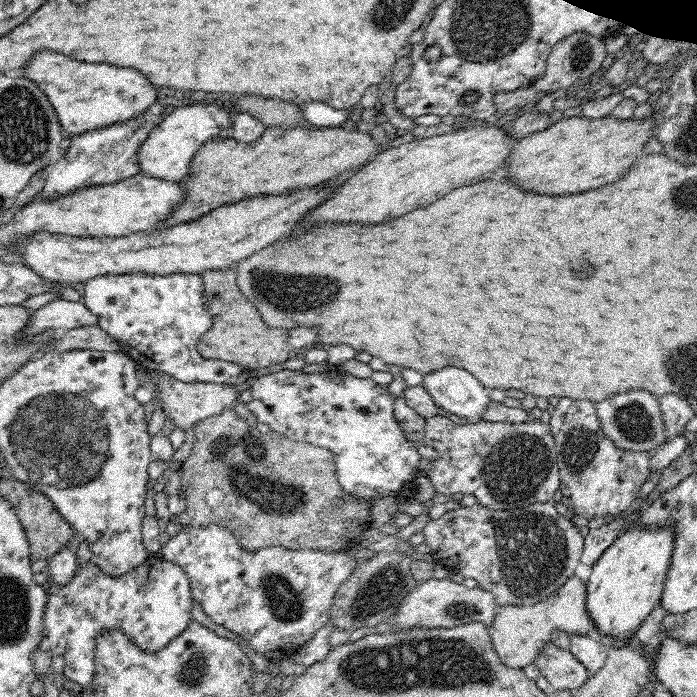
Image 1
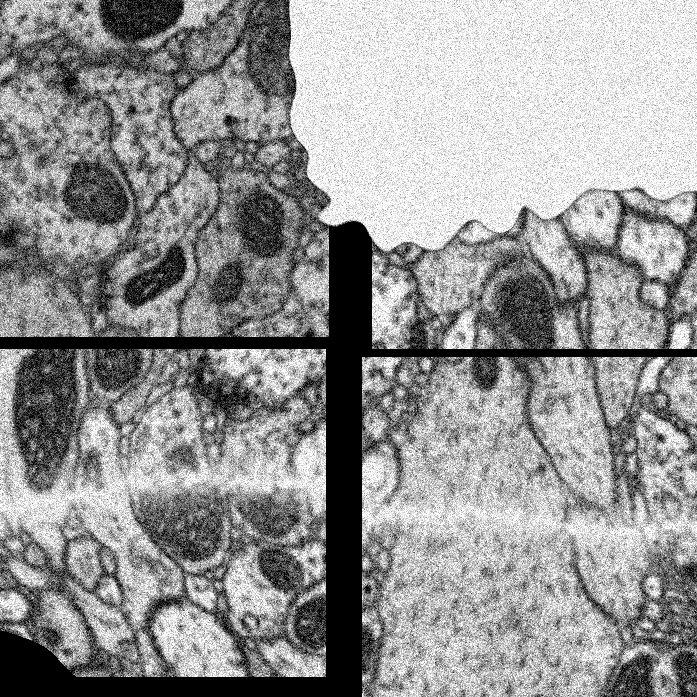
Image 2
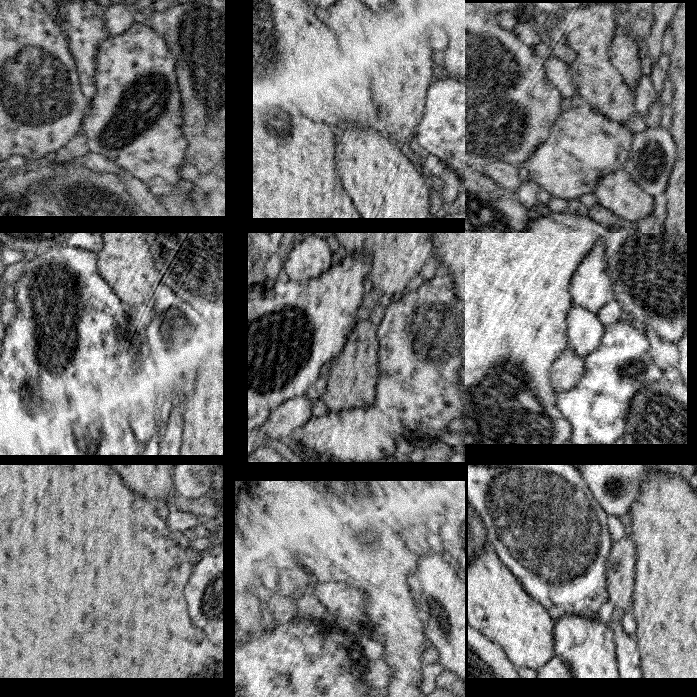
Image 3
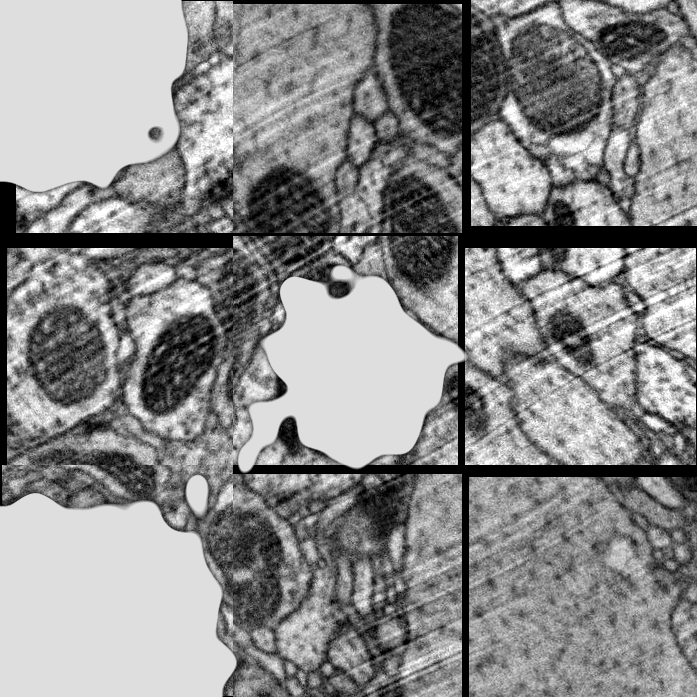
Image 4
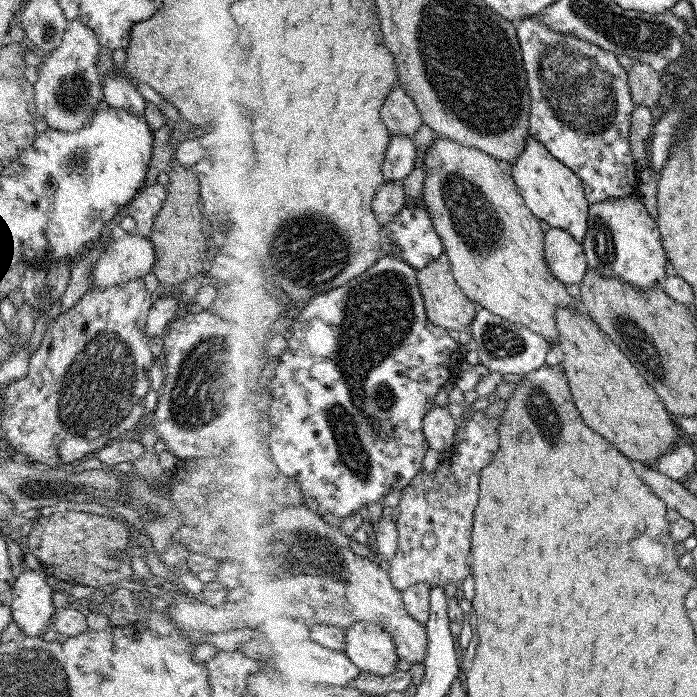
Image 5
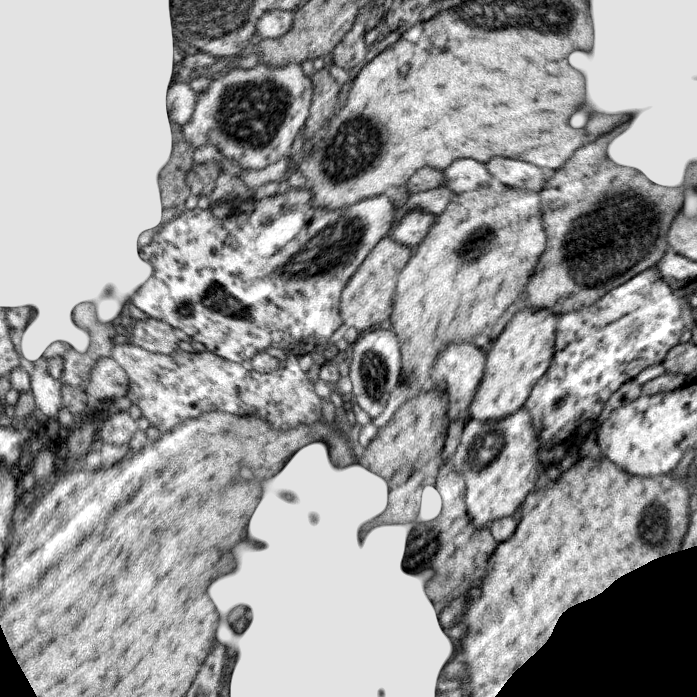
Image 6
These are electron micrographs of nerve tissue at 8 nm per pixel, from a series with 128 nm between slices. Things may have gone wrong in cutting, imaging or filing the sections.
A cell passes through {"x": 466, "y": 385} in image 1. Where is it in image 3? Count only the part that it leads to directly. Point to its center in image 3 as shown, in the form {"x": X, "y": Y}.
{"x": 625, "y": 50}

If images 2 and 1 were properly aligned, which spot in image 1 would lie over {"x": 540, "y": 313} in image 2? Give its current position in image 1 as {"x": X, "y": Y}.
{"x": 274, "y": 256}

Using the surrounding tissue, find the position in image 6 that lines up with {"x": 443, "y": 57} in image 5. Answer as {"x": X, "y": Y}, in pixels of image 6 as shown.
{"x": 604, "y": 204}

